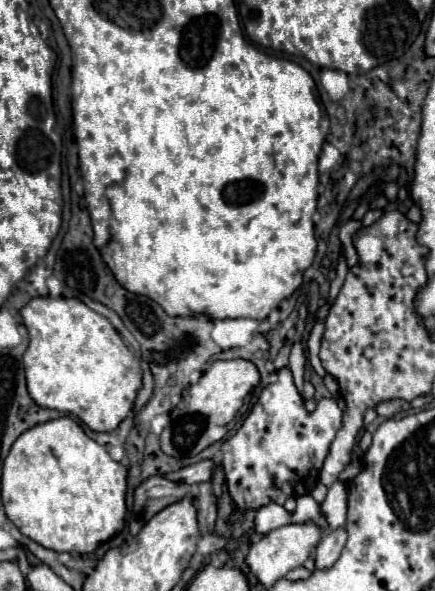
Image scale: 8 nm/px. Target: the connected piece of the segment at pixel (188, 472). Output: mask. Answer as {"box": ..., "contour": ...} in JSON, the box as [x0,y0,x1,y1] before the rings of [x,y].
{"box":[166,460,214,484],"contour":[[[200,460],[198,464],[186,466],[174,474],[166,474],[166,478],[174,480],[174,482],[186,482],[186,484],[200,484],[200,482],[208,482],[214,474],[214,460]]]}

